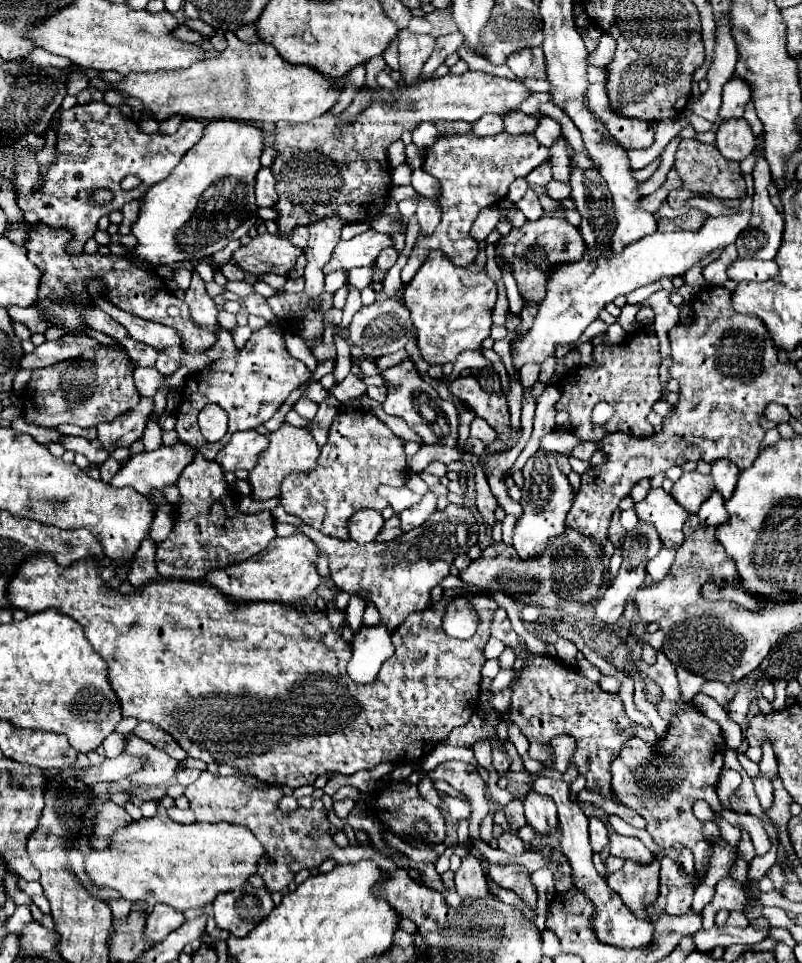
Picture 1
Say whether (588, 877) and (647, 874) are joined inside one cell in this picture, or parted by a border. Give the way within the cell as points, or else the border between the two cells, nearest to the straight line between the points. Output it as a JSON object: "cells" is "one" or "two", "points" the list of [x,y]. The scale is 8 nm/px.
{"cells":"two","points":[[605,876],[606,884],[621,897],[626,908],[629,908],[635,917],[650,920]]}

